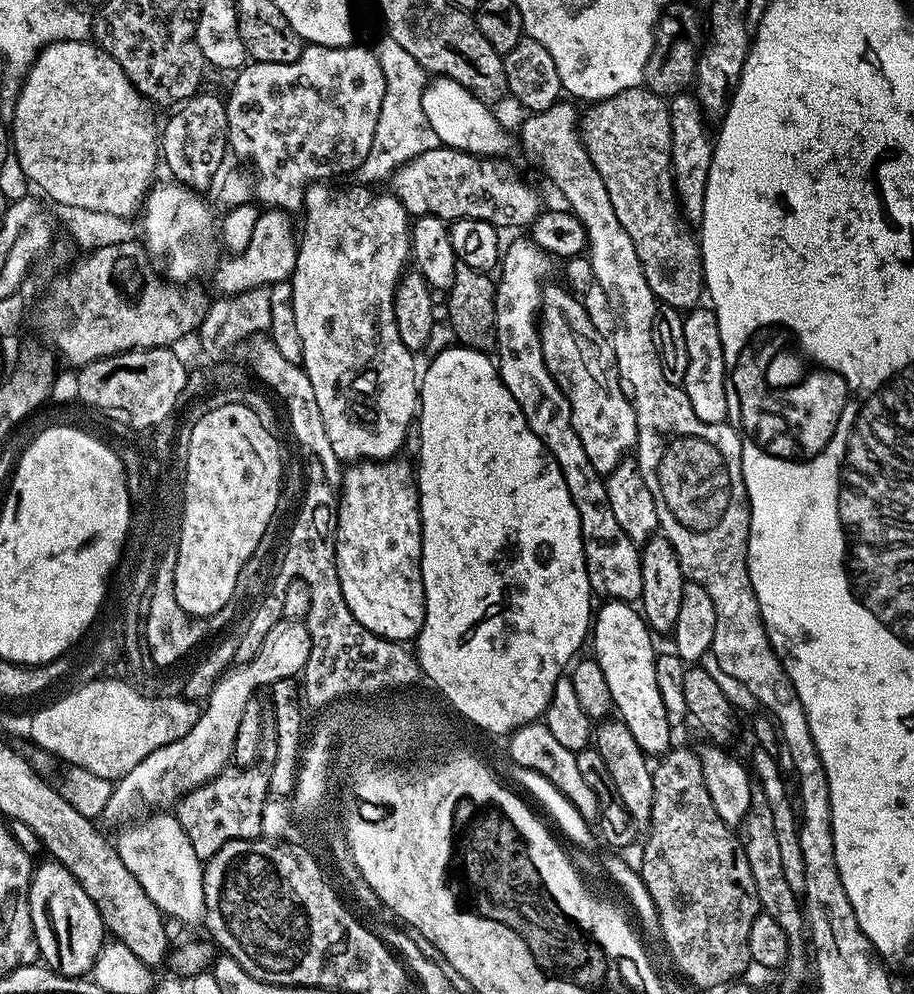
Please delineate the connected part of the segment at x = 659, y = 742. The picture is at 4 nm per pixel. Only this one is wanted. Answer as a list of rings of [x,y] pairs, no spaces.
[[[610,600],[601,605],[601,608],[599,605],[595,609],[594,623],[590,628],[591,639],[596,639],[594,659],[602,666],[602,674],[606,674],[606,686],[610,686],[619,719],[630,726],[630,734],[634,734],[645,754],[659,758],[673,747],[674,725],[666,718],[662,694],[658,694],[658,678],[654,678],[654,662],[658,652],[652,649],[653,633],[643,615],[631,603]]]

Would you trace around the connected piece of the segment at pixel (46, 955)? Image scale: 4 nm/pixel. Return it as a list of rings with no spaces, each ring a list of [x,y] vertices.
[[[51,858],[45,861],[45,864],[35,865],[28,891],[30,918],[40,951],[39,959],[62,976],[87,977],[106,943],[106,929],[98,914],[98,906],[94,906],[90,894],[82,890],[78,878],[74,878],[66,866]]]

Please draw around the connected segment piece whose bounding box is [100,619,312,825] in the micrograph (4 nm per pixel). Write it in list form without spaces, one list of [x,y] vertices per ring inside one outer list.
[[[279,620],[266,634],[265,641],[252,660],[233,665],[218,678],[204,702],[198,722],[189,734],[148,754],[129,774],[113,785],[101,819],[108,824],[118,825],[129,821],[128,818],[138,812],[138,797],[152,810],[173,809],[185,794],[223,772],[233,759],[244,710],[252,704],[254,692],[268,684],[303,673],[311,645],[309,630],[303,621]]]

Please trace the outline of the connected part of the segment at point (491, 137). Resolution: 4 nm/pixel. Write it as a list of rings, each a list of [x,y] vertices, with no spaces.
[[[445,76],[429,79],[422,94],[422,110],[426,110],[426,122],[434,130],[441,145],[454,150],[469,152],[471,156],[485,158],[504,158],[504,155],[514,148],[514,136],[507,132],[496,121],[496,116],[489,105],[483,104],[474,94]]]

